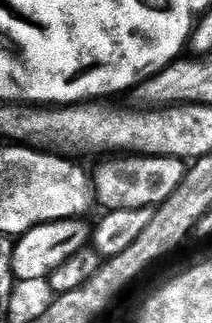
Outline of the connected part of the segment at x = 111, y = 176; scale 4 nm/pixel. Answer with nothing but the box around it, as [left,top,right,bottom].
[90,155,186,209]

